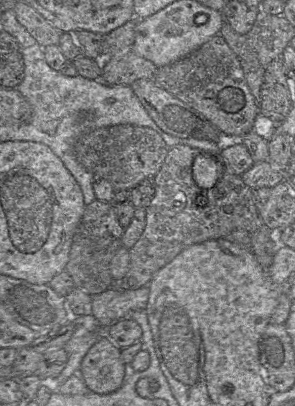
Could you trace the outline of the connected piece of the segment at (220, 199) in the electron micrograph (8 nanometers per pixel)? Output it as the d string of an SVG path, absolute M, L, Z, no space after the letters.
M182 144L168 149L161 168L151 179L155 192L150 204L145 208L144 231L129 249L128 272L123 278L113 281L117 291L148 285L159 269L191 245L224 239L237 229L253 233L265 226L254 204L253 189L245 185L240 176L229 173L220 156L217 155L218 177L214 185L201 188L195 183L192 165L199 153L207 152Z

